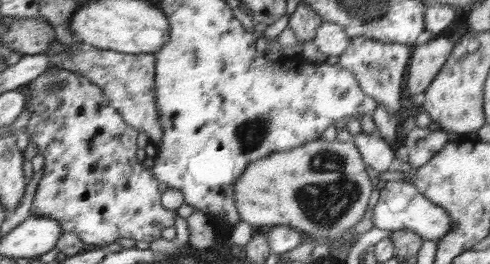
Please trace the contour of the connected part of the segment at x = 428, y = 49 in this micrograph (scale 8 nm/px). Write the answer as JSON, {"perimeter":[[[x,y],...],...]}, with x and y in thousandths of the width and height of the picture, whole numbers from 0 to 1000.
{"perimeter":[[[908,140],[884,144],[865,170],[841,182],[835,277],[831,277],[831,375],[853,390],[871,330],[884,311],[900,254],[908,250],[927,163]]]}

